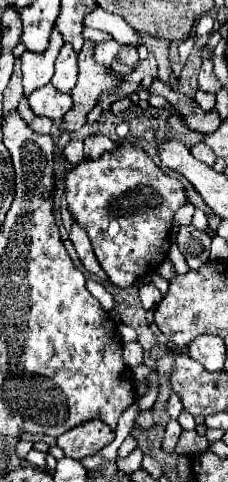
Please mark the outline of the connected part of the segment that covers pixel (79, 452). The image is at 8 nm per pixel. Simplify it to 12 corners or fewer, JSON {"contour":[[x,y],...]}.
{"contour":[[90,420],[58,436],[68,458],[82,460],[112,440],[114,430]]}

